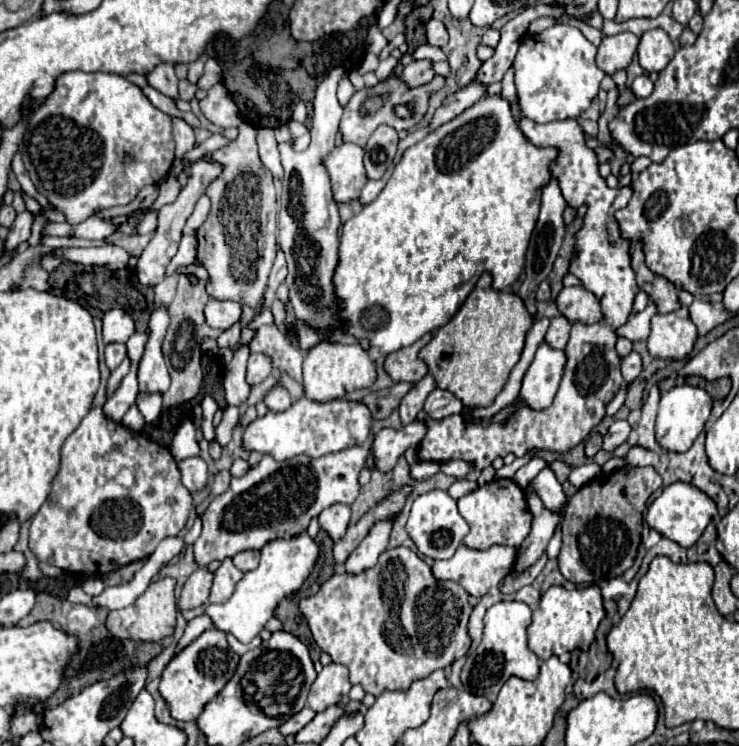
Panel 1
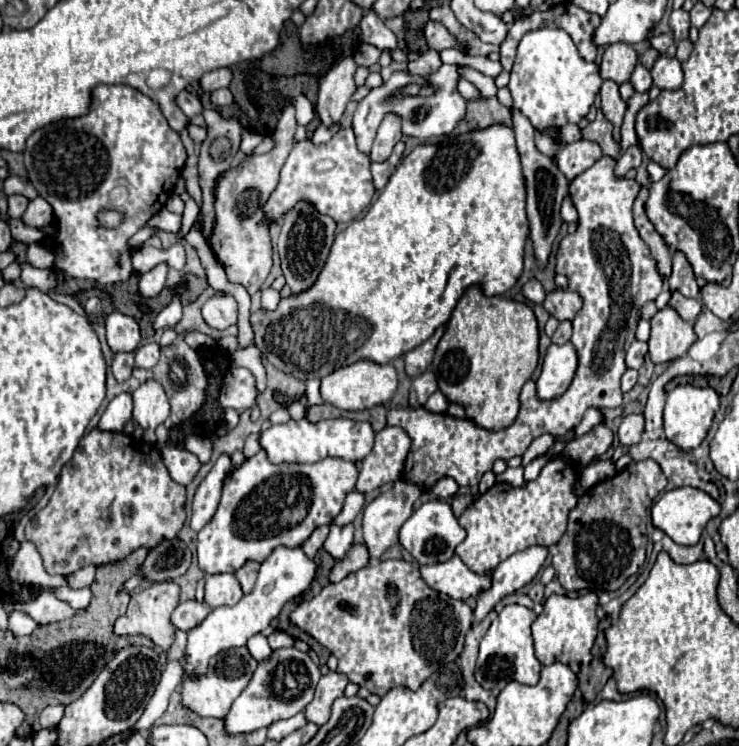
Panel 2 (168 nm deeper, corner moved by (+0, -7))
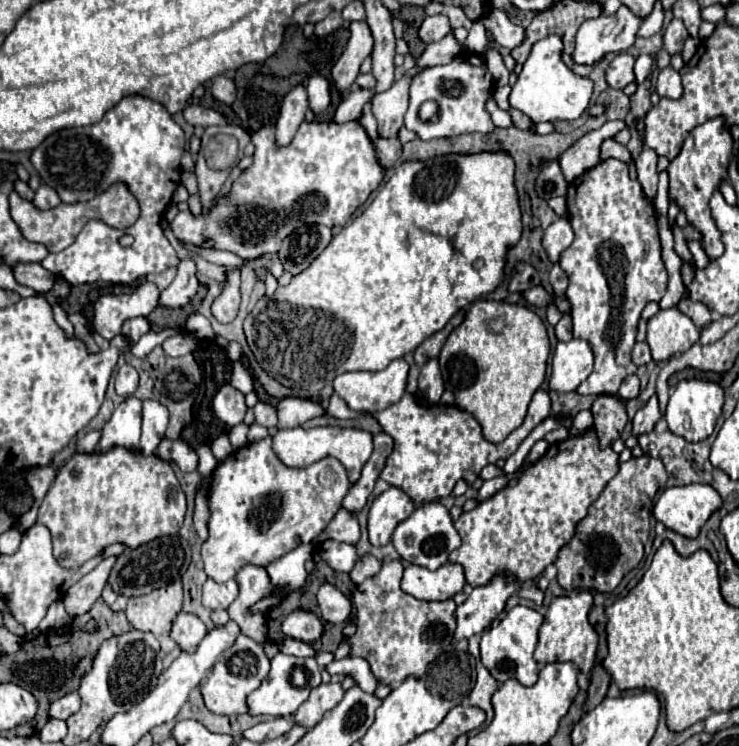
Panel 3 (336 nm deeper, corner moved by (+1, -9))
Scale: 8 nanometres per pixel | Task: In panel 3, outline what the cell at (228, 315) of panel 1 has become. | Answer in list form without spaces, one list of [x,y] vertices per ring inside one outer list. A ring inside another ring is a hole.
[[[234,269],[228,273],[228,281],[222,295],[212,305],[212,315],[220,323],[230,323],[234,321],[238,307],[240,307],[240,271]]]

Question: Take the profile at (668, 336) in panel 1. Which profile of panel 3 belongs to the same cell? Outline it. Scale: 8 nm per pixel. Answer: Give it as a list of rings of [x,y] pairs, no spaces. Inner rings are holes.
[[[678,307],[660,309],[648,321],[648,345],[656,363],[688,351],[700,339],[700,329]]]

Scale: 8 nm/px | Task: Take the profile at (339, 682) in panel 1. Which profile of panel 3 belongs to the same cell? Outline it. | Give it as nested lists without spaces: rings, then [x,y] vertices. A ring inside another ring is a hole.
[[[322,683],[320,687],[312,689],[310,697],[298,707],[294,713],[294,721],[306,729],[312,729],[316,723],[320,723],[322,715],[338,705],[342,699],[344,689],[340,683]]]

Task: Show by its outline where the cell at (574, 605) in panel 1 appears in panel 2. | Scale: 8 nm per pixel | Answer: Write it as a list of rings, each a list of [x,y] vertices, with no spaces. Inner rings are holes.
[[[588,591],[583,595],[551,595],[543,603],[543,613],[533,623],[533,641],[535,641],[535,657],[543,665],[551,665],[555,661],[567,663],[574,673],[579,665],[589,663],[593,658],[591,650],[598,634],[599,619],[597,617],[597,595]]]

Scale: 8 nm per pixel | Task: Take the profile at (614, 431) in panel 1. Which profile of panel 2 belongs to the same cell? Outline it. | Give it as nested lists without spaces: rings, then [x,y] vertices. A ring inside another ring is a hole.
[[[627,415],[619,425],[619,443],[623,447],[631,447],[641,441],[643,435],[643,415]]]

